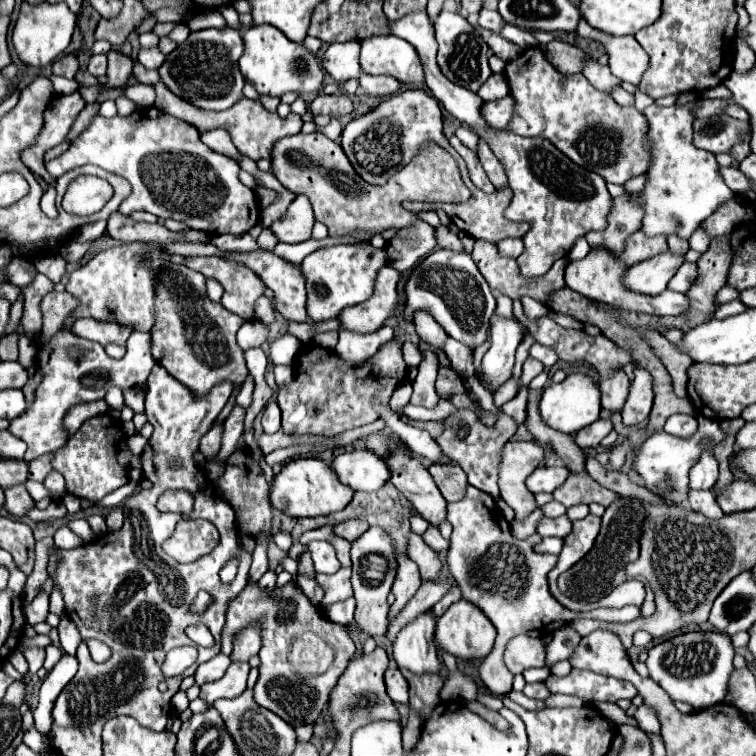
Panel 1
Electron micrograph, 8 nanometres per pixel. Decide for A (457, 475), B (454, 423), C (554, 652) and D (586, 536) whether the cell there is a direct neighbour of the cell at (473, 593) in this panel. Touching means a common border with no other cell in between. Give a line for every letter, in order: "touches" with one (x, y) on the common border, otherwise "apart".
A: touches (461, 498)
B: touches (482, 491)
C: touches (560, 627)
D: touches (549, 588)

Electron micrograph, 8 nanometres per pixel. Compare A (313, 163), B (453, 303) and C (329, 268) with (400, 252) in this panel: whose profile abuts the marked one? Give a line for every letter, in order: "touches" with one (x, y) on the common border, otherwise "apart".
A: touches (408, 225)
B: touches (423, 258)
C: touches (386, 255)

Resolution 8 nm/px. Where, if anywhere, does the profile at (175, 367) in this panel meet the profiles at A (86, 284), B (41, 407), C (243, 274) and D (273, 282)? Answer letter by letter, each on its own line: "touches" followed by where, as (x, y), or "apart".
A: touches (154, 296)
B: touches (151, 348)
C: touches (232, 312)
D: apart

